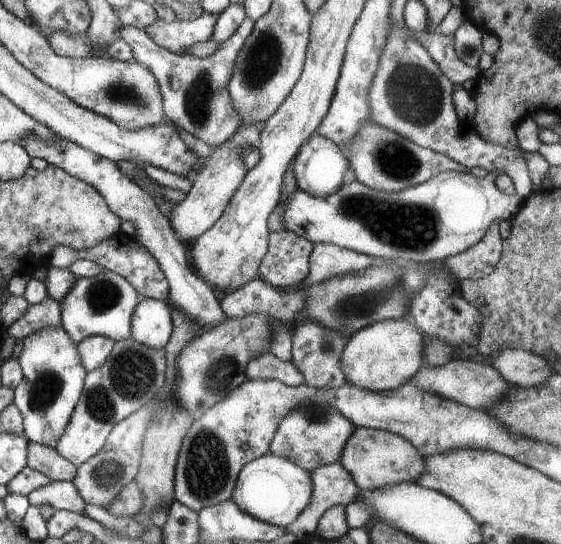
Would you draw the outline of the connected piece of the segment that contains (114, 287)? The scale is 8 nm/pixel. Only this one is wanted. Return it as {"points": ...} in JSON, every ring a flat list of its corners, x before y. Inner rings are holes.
{"points":[[103,270,95,276,77,277,64,298,60,299,60,324,74,344,92,334,119,341,130,337,131,316,139,299,132,285,114,272]]}

